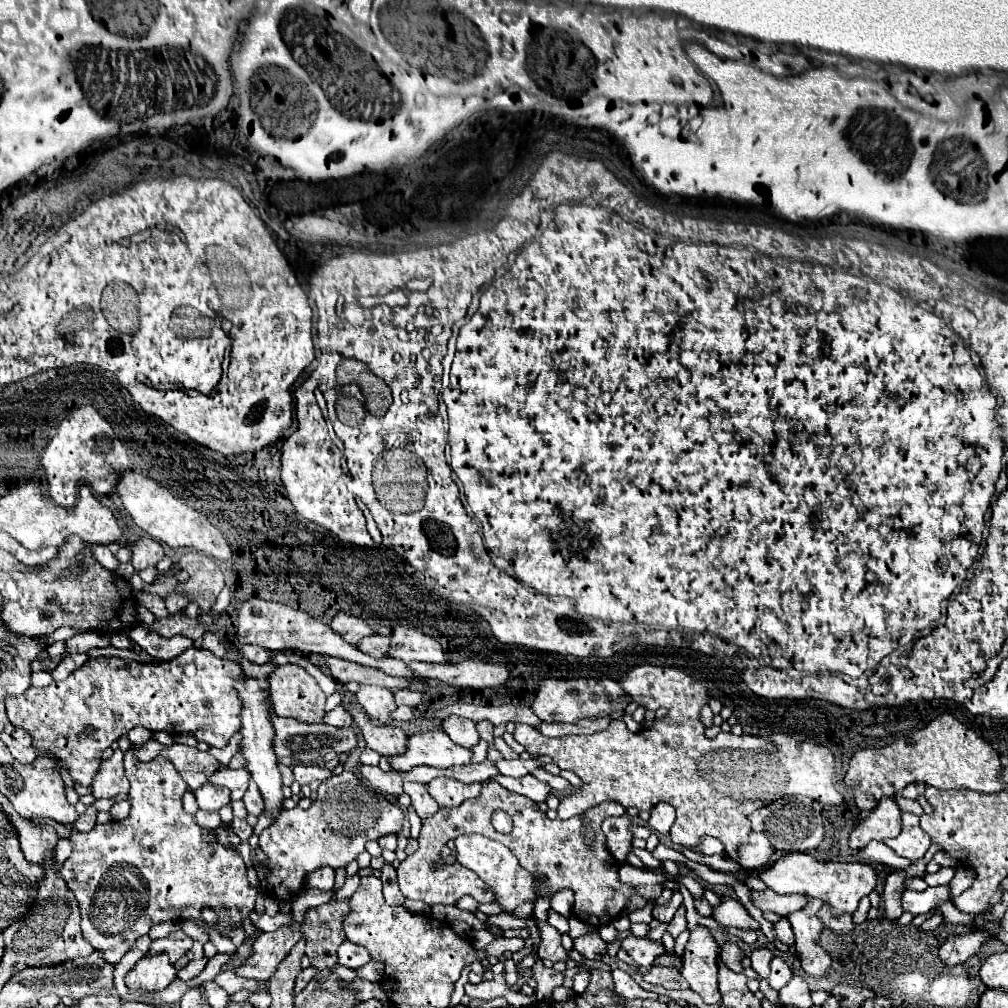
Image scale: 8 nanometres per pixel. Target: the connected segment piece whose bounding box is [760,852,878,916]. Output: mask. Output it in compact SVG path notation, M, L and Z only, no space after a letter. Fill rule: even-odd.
M796 852L786 854L768 868L762 870L760 878L778 894L806 894L820 900L828 900L834 908L834 914L854 912L860 898L868 896L878 882L878 872L870 864L862 862L832 862L832 860L818 860L812 854Z

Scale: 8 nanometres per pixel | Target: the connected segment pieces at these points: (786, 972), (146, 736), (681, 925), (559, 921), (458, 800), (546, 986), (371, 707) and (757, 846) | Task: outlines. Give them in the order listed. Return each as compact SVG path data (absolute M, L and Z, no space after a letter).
M774 958L772 964L770 964L770 976L768 976L768 982L774 990L780 990L782 986L786 986L790 980L792 980L794 972L790 970L790 966L782 960L782 958Z
M136 726L136 728L132 728L132 730L128 732L128 738L130 738L132 744L142 744L142 742L148 742L148 740L152 738L152 732L146 730L146 728Z
M684 904L680 906L680 910L676 912L676 916L670 920L670 926L668 926L668 932L674 936L674 938L678 938L678 934L682 934L684 930L686 930L686 908L684 908Z
M554 910L548 912L548 924L552 924L560 934L566 934L568 932L568 920L562 914L554 912Z
M434 778L428 784L428 792L440 806L460 806L468 798L476 798L480 794L480 784L462 784L460 780L450 778Z
M536 958L536 964L532 966L532 974L536 980L536 1000L550 1000L552 990L562 984L562 974L554 968L546 968L540 958Z
M360 684L358 692L356 692L356 698L358 698L358 704L362 706L362 710L368 716L378 718L382 724L390 724L390 712L396 710L392 690L388 690L384 686Z
M750 832L750 840L746 846L740 846L740 860L738 864L744 868L764 868L764 864L770 864L774 858L774 846L762 832Z

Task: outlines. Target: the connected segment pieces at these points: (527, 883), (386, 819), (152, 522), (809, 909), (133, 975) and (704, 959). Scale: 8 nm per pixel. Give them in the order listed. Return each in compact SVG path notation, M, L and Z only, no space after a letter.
M472 834L472 836L460 836L456 838L456 850L458 850L458 858L456 862L470 868L472 872L476 872L492 890L496 896L496 902L510 914L514 912L520 904L526 902L536 902L538 894L534 888L534 878L528 870L524 870L518 860L514 858L514 854L500 842L494 842L486 836L480 834Z
M342 772L338 776L330 776L326 782L320 784L318 792L316 792L316 800L312 802L312 806L308 810L302 810L300 806L290 808L290 810L282 810L280 816L276 818L276 822L272 826L268 826L262 834L260 834L260 848L268 854L270 864L266 866L266 894L276 898L276 900L292 900L292 896L304 888L304 876L322 868L322 866L330 866L330 868L346 868L346 864L350 864L352 860L356 860L356 856L360 852L364 852L364 844L368 840L378 840L380 836L386 834L398 834L402 830L402 820L404 820L404 810L394 806L390 800L386 800L382 794L374 792L372 788L368 788L356 774L352 772Z
M126 474L118 480L118 494L122 498L124 508L132 514L134 522L154 540L168 544L170 548L198 550L198 552L202 552L210 558L222 560L222 562L232 558L232 548L226 542L226 538L222 536L222 532L216 530L202 512L190 508L188 504L184 504L176 496L172 496L164 486L160 486L152 478L142 476L142 474Z
M808 898L808 906L800 912L788 916L794 936L796 936L796 954L800 960L800 968L812 978L828 978L832 968L832 956L818 944L818 936L824 930L822 920L818 918L818 910L822 908L820 900Z
M144 956L126 974L126 986L130 990L164 990L176 978L176 968L164 956Z
M698 924L690 930L690 940L684 950L682 976L690 988L698 992L706 1004L720 1002L718 992L718 954L720 948L710 928Z

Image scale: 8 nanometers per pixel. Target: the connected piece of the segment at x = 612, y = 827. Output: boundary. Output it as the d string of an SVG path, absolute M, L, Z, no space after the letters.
M612 816L602 822L602 832L608 838L610 852L618 862L626 862L626 854L630 852L632 834L628 826L630 826L630 818L626 816Z

